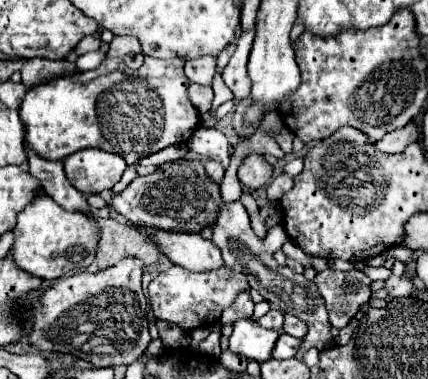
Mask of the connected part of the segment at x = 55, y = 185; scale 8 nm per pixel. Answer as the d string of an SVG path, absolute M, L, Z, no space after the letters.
M30 149L26 153L28 153L30 171L42 183L42 189L46 191L46 195L50 195L64 209L74 209L84 215L90 215L90 207L86 203L86 197L70 185L70 181L64 175L62 163L48 163L46 159L40 159Z

